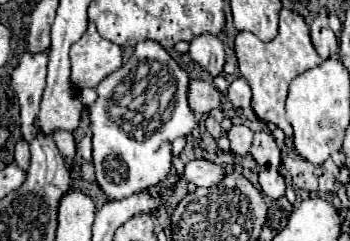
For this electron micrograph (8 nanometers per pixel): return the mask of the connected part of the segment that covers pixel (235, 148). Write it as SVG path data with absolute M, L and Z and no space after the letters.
M233 126L229 130L229 140L231 140L231 152L233 154L247 154L249 148L251 148L251 142L253 142L253 130L247 128L247 126Z

